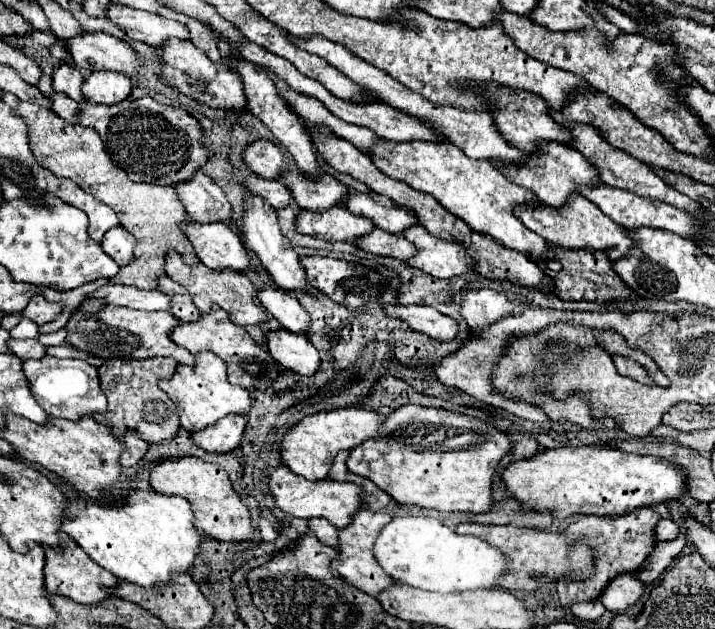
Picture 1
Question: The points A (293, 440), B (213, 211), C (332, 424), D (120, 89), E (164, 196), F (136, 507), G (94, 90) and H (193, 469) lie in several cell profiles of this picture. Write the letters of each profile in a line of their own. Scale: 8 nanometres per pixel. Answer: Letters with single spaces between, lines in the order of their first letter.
A C
B
D G
E
F
H

